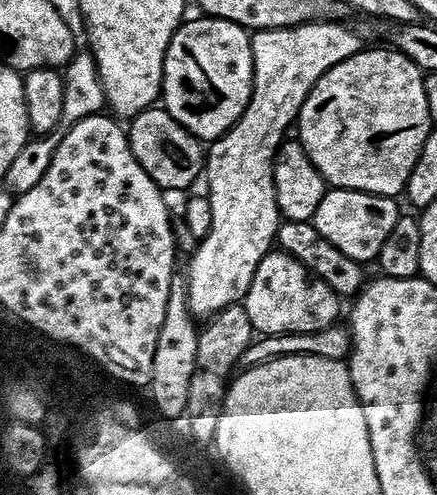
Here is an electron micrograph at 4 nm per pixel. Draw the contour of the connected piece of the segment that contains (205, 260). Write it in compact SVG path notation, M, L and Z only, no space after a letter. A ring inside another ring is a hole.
M316 19L313 23L302 23L296 27L282 27L281 29L265 29L264 31L256 31L251 35L252 57L254 59L254 67L252 69L252 93L249 97L248 104L245 105L244 112L241 113L240 119L222 136L214 140L206 148L205 151L205 180L207 179L207 188L205 194L209 205L213 205L213 225L209 225L209 233L205 233L203 239L198 240L194 244L195 252L191 255L191 260L187 263L187 271L185 270L185 278L187 281L187 300L189 301L189 309L196 320L206 321L212 315L218 313L221 309L225 309L234 303L242 303L249 285L253 281L253 273L257 273L257 265L267 256L268 251L272 250L275 243L275 235L279 231L281 216L279 206L277 205L277 197L275 196L275 186L273 185L273 165L275 164L275 154L279 152L279 146L285 141L287 130L292 130L293 124L299 118L299 110L305 101L305 97L311 93L315 82L321 78L327 70L333 65L337 65L341 61L345 61L349 57L353 57L357 52L364 50L365 43L359 40L359 35L348 24L343 21L328 21L326 19Z

